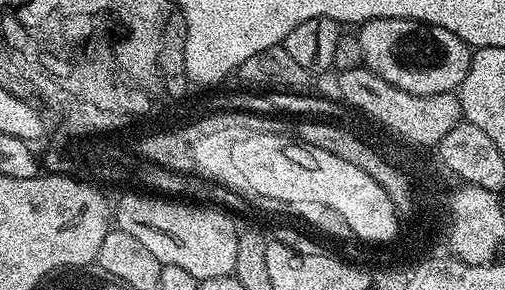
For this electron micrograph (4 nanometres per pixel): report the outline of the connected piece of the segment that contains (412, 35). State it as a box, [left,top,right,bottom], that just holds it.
[358,17,473,95]

